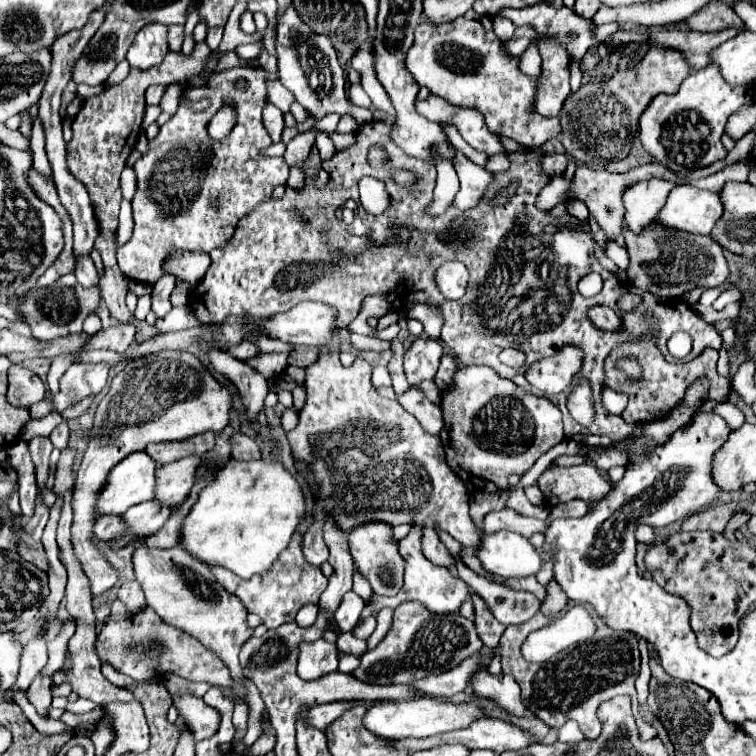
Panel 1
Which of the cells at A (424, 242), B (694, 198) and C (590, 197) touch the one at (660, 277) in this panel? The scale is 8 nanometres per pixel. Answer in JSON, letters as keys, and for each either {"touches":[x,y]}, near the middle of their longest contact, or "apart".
{"A":{"touches":[666,298]},"B":{"touches":[680,230]},"C":{"touches":[622,232]}}

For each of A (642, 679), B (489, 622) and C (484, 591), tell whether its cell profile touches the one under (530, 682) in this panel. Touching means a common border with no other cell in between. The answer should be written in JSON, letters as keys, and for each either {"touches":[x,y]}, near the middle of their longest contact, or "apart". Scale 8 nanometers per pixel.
{"A":{"touches":[639,663]},"B":{"touches":[501,636]},"C":{"touches":[525,621]}}

